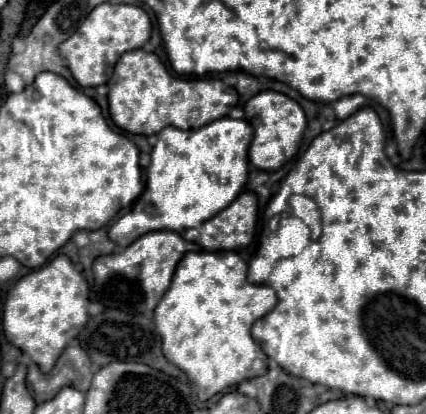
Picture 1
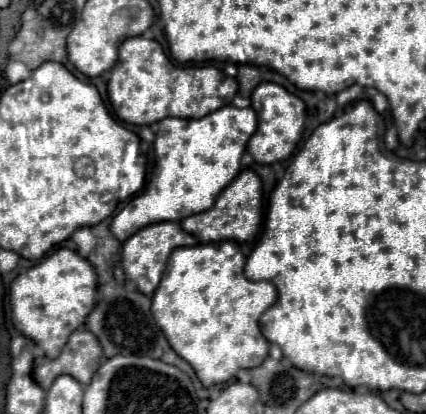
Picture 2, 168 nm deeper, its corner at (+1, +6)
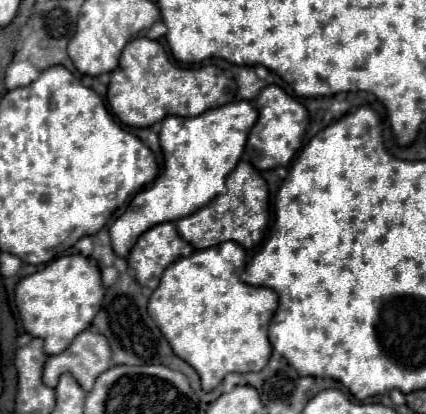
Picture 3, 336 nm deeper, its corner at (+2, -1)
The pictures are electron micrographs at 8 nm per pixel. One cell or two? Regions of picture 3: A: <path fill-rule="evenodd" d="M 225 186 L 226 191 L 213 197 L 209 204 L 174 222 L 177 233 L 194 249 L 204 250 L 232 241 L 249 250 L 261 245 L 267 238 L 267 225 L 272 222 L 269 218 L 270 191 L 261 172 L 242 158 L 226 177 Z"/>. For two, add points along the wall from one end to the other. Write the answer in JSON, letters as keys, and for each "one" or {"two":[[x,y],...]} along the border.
{"A":"one"}

